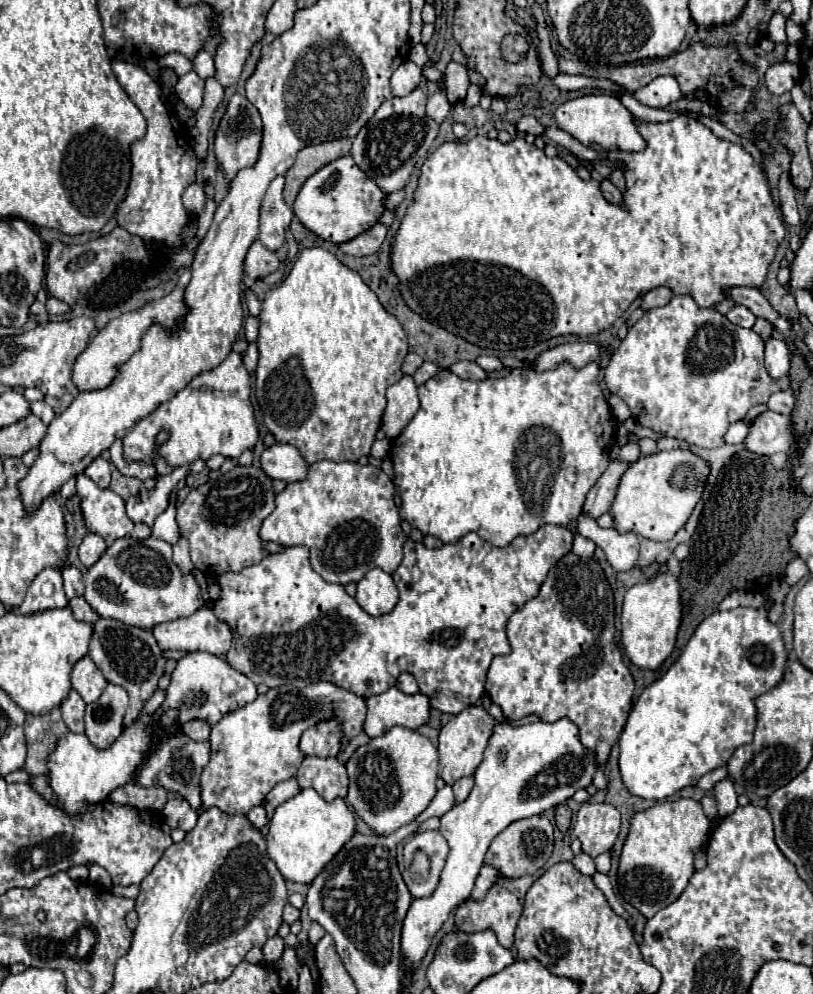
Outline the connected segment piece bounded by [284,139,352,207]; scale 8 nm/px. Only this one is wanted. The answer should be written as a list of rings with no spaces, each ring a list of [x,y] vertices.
[[[336,139],[336,141],[328,141],[328,143],[320,143],[320,145],[310,145],[310,147],[304,147],[302,151],[298,151],[296,163],[286,173],[286,187],[284,187],[286,205],[288,207],[294,205],[300,187],[304,185],[304,181],[310,175],[314,175],[318,169],[322,169],[330,161],[334,161],[342,155],[348,155],[350,145],[352,145],[350,139]]]

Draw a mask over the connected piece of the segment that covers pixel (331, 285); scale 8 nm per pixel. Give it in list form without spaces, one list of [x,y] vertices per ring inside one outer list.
[[[322,247],[300,251],[290,275],[272,287],[262,301],[258,351],[256,395],[264,423],[280,443],[298,447],[308,463],[324,459],[336,463],[358,461],[370,455],[370,445],[386,409],[386,389],[404,375],[400,367],[408,353],[408,339],[400,321],[382,307],[376,293],[356,271]]]

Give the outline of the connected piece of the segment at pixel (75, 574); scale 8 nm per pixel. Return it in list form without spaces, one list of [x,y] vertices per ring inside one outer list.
[[[66,567],[62,571],[62,579],[64,579],[64,591],[68,599],[84,595],[84,579],[76,567]]]

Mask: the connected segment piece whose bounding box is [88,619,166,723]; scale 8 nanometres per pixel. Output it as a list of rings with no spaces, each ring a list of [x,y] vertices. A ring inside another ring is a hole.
[[[98,619],[94,623],[94,635],[92,635],[88,655],[96,663],[96,667],[102,671],[106,681],[120,685],[128,691],[130,705],[128,705],[124,723],[134,721],[140,715],[144,703],[156,693],[158,681],[164,675],[164,667],[166,667],[164,649],[158,647],[158,641],[154,639],[152,631],[130,627],[114,619]]]

